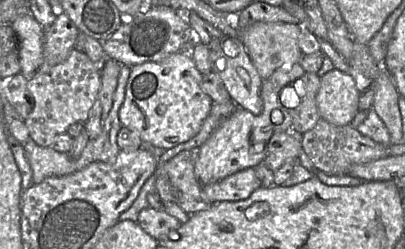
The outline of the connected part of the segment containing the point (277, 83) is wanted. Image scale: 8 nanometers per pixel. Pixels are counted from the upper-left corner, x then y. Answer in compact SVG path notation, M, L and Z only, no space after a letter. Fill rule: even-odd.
M300 61L280 67L267 79L262 79L260 96L263 110L261 114L254 115L237 106L235 111L222 121L206 142L199 147L194 173L202 186L215 183L263 162L266 156L266 147L271 137L275 133L290 131L292 128L292 118L288 109L281 102L281 95L286 91L285 95L291 94L294 91L293 83L305 73Z

